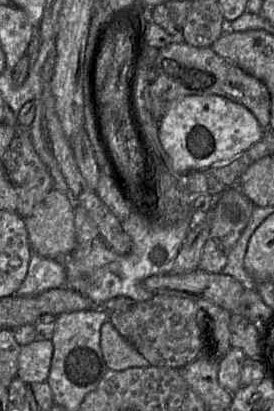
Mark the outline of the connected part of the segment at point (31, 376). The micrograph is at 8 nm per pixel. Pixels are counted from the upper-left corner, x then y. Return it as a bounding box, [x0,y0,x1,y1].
[16,340,53,384]

